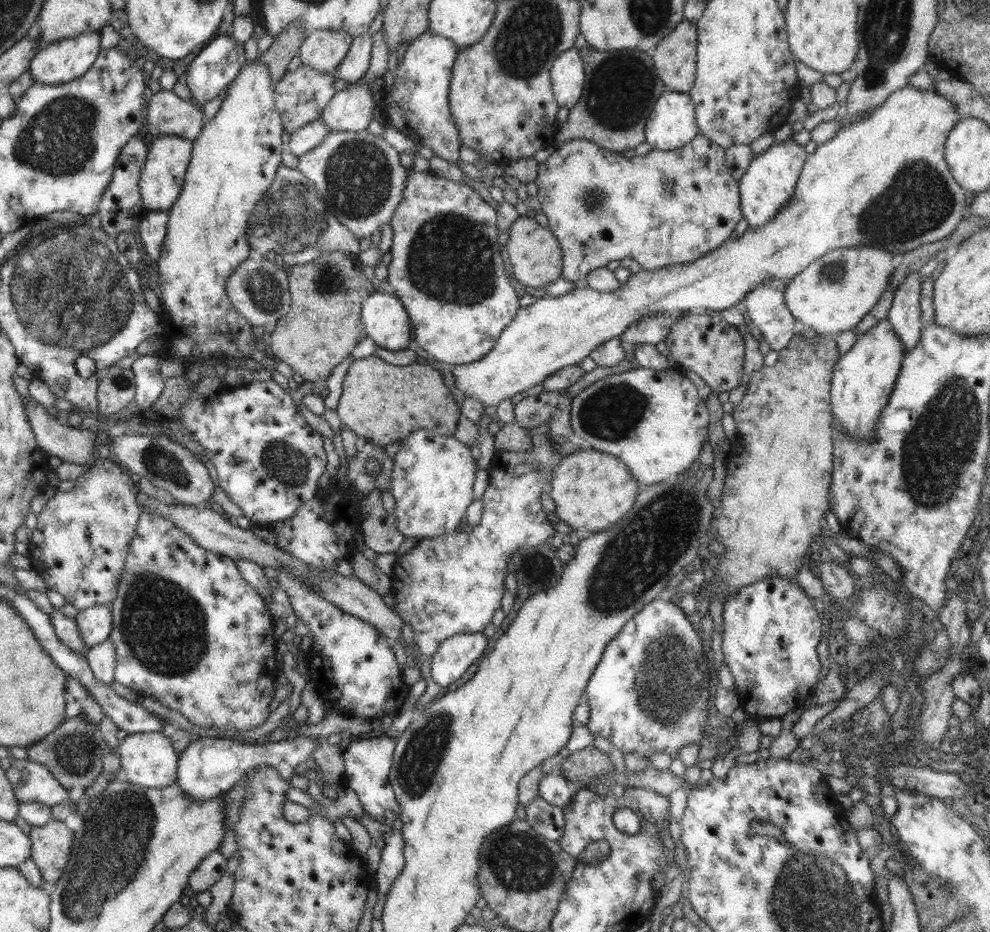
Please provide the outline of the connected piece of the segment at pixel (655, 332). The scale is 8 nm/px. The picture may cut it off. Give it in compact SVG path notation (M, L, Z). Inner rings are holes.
M654 314L654 316L646 316L646 318L638 320L636 324L630 324L628 330L620 336L627 358L629 360L633 358L632 350L636 345L656 345L658 342L664 341L673 322L669 316Z

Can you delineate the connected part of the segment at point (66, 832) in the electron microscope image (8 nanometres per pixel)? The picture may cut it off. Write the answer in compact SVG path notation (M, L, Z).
M56 819L31 828L28 834L31 840L31 859L37 864L42 878L49 886L62 876L76 835Z

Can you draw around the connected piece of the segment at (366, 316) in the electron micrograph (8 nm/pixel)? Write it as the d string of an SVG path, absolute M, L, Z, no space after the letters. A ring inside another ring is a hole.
M375 291L361 304L361 322L367 336L386 350L408 349L413 334L406 308L393 294Z

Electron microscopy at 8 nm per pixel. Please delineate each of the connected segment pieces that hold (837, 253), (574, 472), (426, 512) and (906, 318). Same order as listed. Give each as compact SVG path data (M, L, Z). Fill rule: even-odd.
M844 247L828 252L785 285L784 296L788 311L796 321L804 325L808 332L820 336L854 329L860 324L862 318L873 310L880 296L887 289L889 278L895 269L894 257L888 250L874 247Z
M584 446L553 468L550 498L554 500L560 520L572 528L597 533L616 524L630 511L642 486L616 456Z
M420 429L411 432L392 459L393 471L389 495L395 500L395 523L405 536L415 540L456 532L474 498L472 485L477 466L469 446L453 435Z
M920 271L909 272L893 294L893 301L888 312L887 321L892 332L898 335L905 348L905 356L919 343L923 319L921 306Z

